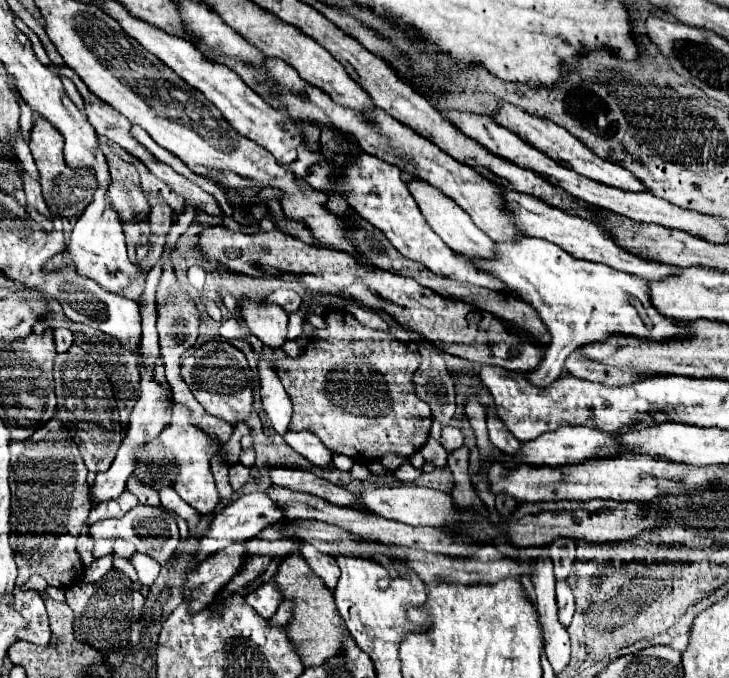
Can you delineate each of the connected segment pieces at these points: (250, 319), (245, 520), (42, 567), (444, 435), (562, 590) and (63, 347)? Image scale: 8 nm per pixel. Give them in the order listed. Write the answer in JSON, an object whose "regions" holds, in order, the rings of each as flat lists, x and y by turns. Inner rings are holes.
{"regions":[[[245,298,241,316,245,318,251,334,255,334,265,346,283,348,283,344,287,342,287,314,279,306]],[[257,490,243,494,235,502,227,504,223,512,215,514,205,538,221,538,231,542,255,538,265,526,275,524,281,518,283,508,279,508,279,504,275,504,265,490]],[[23,552,17,554,17,566,19,566,17,588,21,588,21,584,25,584,33,574,43,576,47,584,59,588,73,586,75,582,81,580,83,574,83,562,77,552,67,552,67,554]],[[443,426,441,436,439,436,439,444,447,452,453,452,453,450,461,448,463,446,463,434,461,434,461,430,455,428,455,426]],[[567,580,557,582,557,606,559,606,559,622,567,628,575,612,575,598]],[[53,328,53,336,55,336,57,352,67,352,69,346,73,344,73,334,67,328]]]}

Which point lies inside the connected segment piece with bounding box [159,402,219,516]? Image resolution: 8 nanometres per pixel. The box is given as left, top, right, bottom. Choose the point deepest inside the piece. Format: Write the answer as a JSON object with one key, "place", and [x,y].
{"place":[188,444]}

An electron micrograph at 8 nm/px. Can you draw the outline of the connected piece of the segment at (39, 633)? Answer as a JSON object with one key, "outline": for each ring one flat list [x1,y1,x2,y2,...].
{"outline":[[15,590,15,608,27,620,27,628,21,630,21,640,29,640,35,644,49,644,51,638,47,611,44,601,36,591]]}

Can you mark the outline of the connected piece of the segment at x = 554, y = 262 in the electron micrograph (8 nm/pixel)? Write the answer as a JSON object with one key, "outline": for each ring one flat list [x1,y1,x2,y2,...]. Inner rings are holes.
{"outline":[[521,236,509,242,495,242,493,260,465,260,475,264,479,272,495,276,511,290,511,294,531,304,551,332,551,344,545,348,539,368,527,374,527,378,541,388,559,378,565,358,577,346,601,342,615,332,647,340,667,340,679,336,679,328,673,324,675,320,661,316,649,302,649,290,643,278,607,268,599,262,579,260,547,240],[643,318,649,318,651,326,647,326]]}

